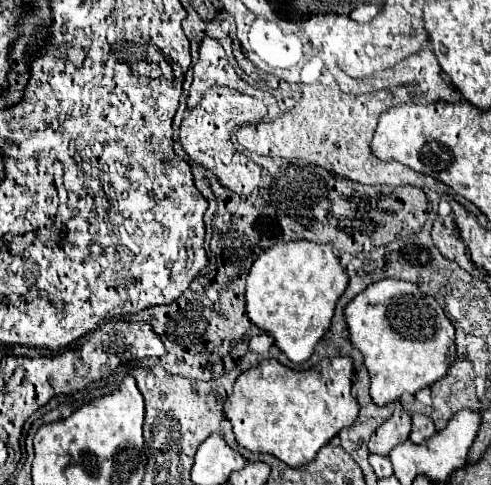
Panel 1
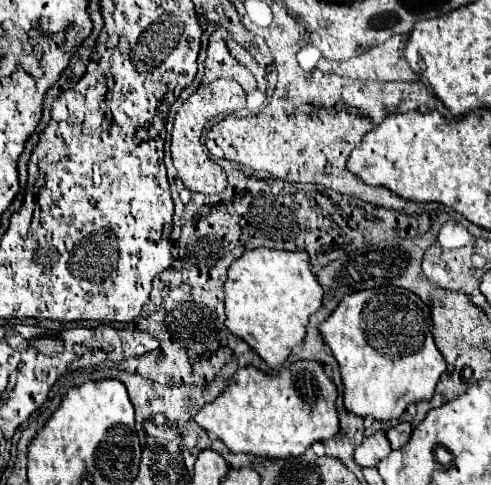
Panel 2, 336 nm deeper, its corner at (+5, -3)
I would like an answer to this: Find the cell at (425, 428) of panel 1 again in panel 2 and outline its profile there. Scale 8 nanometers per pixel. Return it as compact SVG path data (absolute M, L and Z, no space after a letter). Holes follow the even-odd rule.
M398 423L396 427L390 427L386 431L386 437L390 441L390 447L392 449L400 449L402 445L406 445L406 441L410 439L410 433L412 433L410 423Z

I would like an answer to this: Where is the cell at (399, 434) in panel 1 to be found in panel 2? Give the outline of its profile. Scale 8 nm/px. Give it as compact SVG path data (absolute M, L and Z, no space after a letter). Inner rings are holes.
M378 431L370 437L366 437L362 441L360 447L356 447L354 451L354 461L360 465L360 467L376 467L386 455L390 455L390 445L388 445L388 439L386 439L386 433L384 431Z

